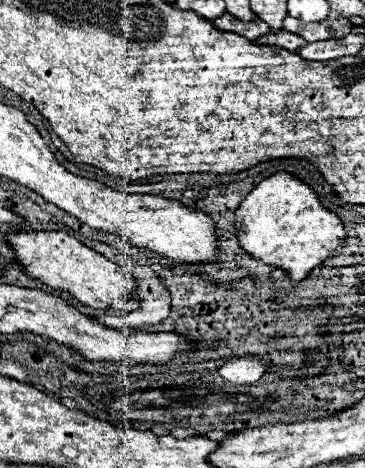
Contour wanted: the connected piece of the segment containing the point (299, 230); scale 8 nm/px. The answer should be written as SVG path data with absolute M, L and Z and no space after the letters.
M287 172L265 178L247 194L235 212L235 230L239 246L249 256L281 268L293 282L307 278L323 260L337 256L345 240L341 220L321 206L317 194L305 182Z

